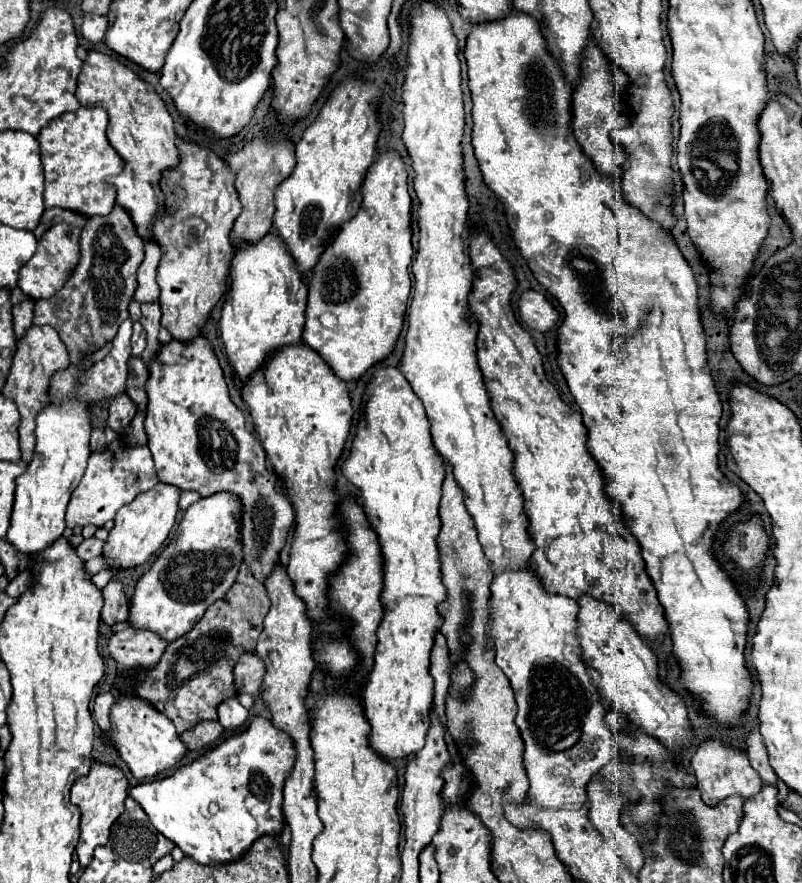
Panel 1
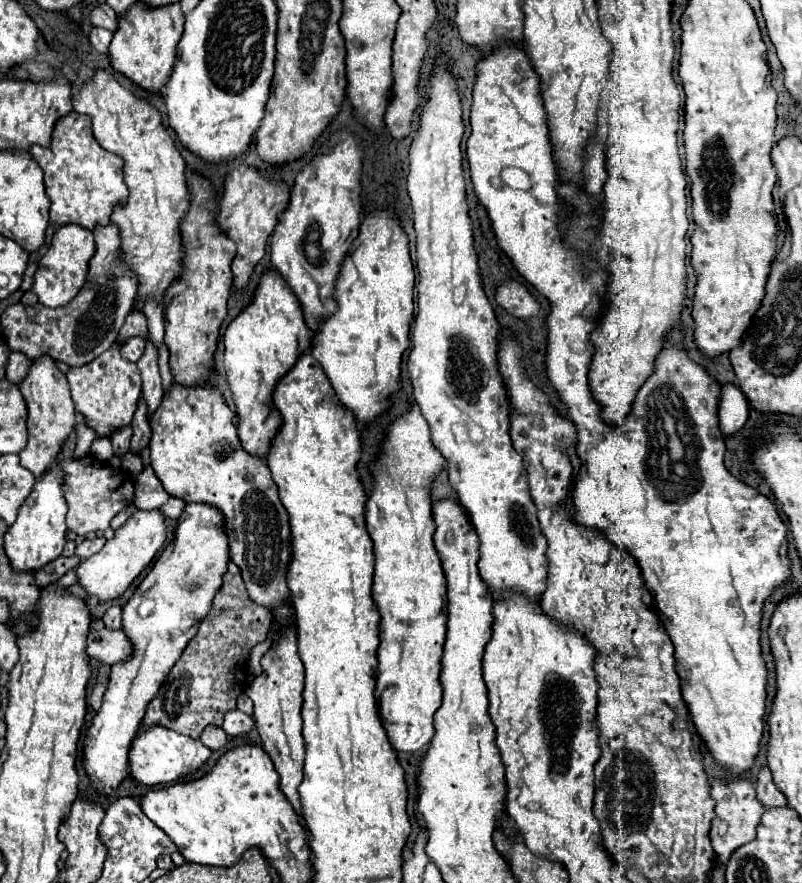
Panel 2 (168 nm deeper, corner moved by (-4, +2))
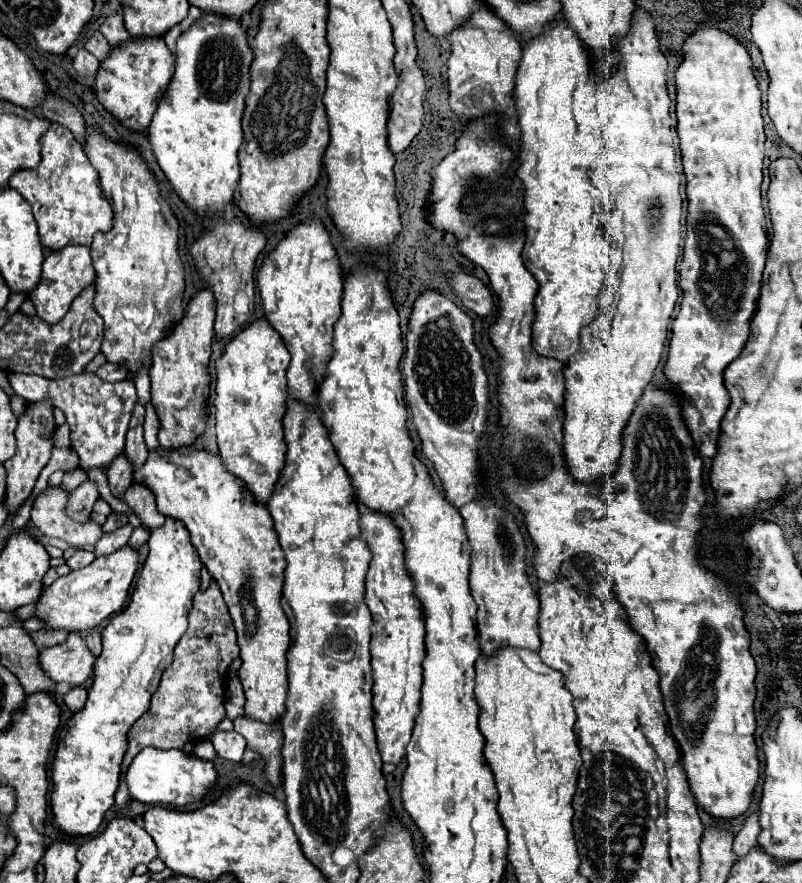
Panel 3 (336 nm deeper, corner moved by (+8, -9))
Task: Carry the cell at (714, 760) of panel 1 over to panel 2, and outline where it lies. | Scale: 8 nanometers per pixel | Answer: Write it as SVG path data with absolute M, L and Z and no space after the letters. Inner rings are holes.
M716 780L716 782L712 782L712 798L716 802L716 818L712 822L710 840L712 840L712 848L716 852L716 860L722 866L726 866L728 856L732 856L732 852L736 848L740 848L756 838L756 826L766 808L756 800L756 790L750 780L734 780L734 782Z

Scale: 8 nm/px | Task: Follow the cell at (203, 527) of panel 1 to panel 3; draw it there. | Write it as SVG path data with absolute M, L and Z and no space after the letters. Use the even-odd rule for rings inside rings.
M166 517L166 523L152 531L148 547L150 553L130 595L128 607L114 615L102 631L104 649L94 665L94 685L88 691L88 701L84 709L74 713L74 717L66 723L66 729L58 739L58 749L52 763L52 813L54 825L68 835L94 833L100 827L106 811L114 805L114 793L120 785L120 767L126 753L126 735L130 727L144 715L144 711L148 711L150 697L158 689L164 669L172 663L174 647L188 629L186 617L192 609L192 599L200 591L202 561L184 523Z

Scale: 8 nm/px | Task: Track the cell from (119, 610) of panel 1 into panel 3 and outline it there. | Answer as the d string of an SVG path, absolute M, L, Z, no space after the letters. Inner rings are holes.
M94 629L94 631L90 631L90 633L86 633L86 643L88 643L88 647L90 647L90 651L94 653L94 655L100 655L100 651L102 651L102 639L100 639L100 629Z

